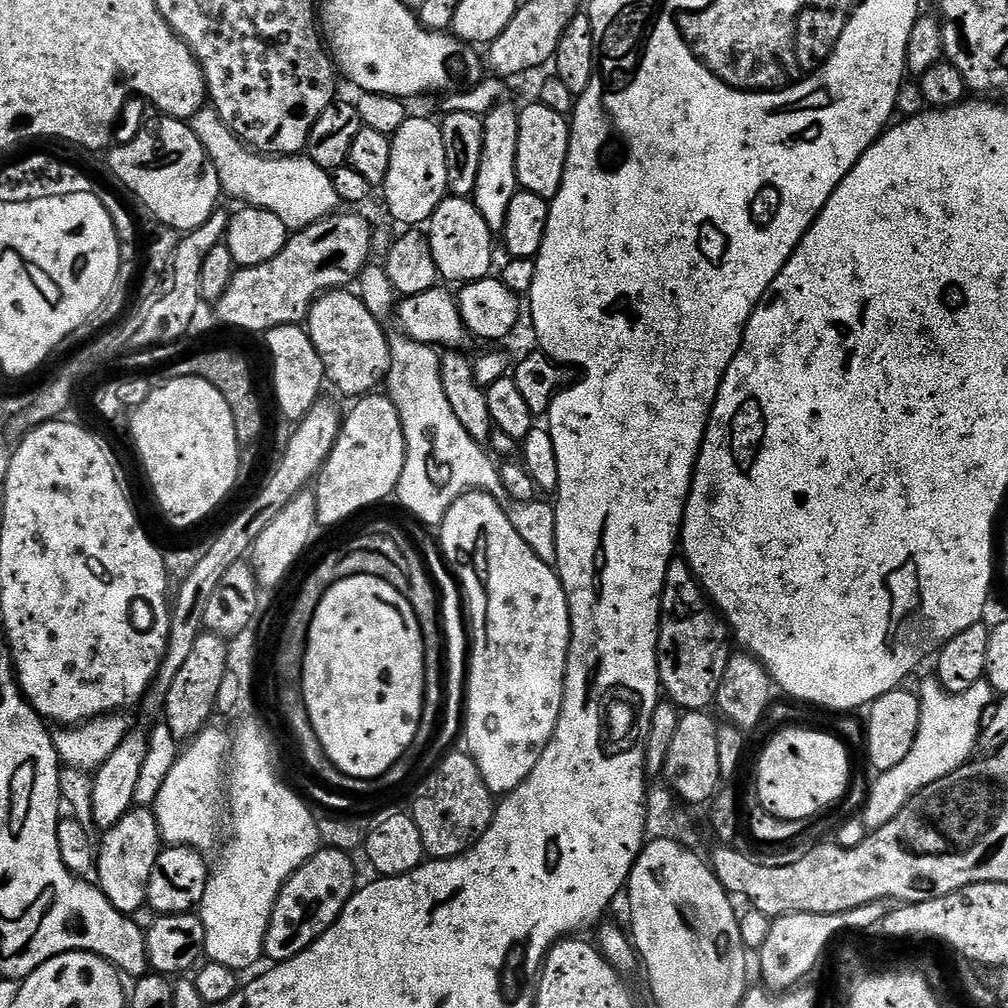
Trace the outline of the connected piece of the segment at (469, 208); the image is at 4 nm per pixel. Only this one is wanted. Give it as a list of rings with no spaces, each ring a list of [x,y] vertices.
[[[451,194],[445,196],[426,225],[426,235],[441,281],[453,280],[456,286],[463,286],[493,275],[492,259],[496,256],[496,248],[498,252],[498,244],[492,241],[495,240],[494,233],[486,226],[486,218],[478,214],[478,206],[471,199]]]

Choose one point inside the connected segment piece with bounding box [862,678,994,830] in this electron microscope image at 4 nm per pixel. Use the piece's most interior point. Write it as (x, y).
(949, 724)

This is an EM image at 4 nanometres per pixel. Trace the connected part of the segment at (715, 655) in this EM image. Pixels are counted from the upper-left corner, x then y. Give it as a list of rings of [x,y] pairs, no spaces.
[[[683,558],[672,559],[666,570],[656,654],[660,687],[677,708],[684,712],[702,712],[715,705],[722,674],[726,674],[726,662],[734,655],[730,629]]]

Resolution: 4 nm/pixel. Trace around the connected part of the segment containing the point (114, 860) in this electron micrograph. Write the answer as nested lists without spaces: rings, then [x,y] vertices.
[[[133,807],[132,811],[124,815],[122,822],[107,829],[98,840],[95,879],[98,881],[100,891],[106,894],[109,902],[125,914],[132,914],[139,907],[147,905],[150,874],[162,851],[156,813],[151,807],[140,807]]]

